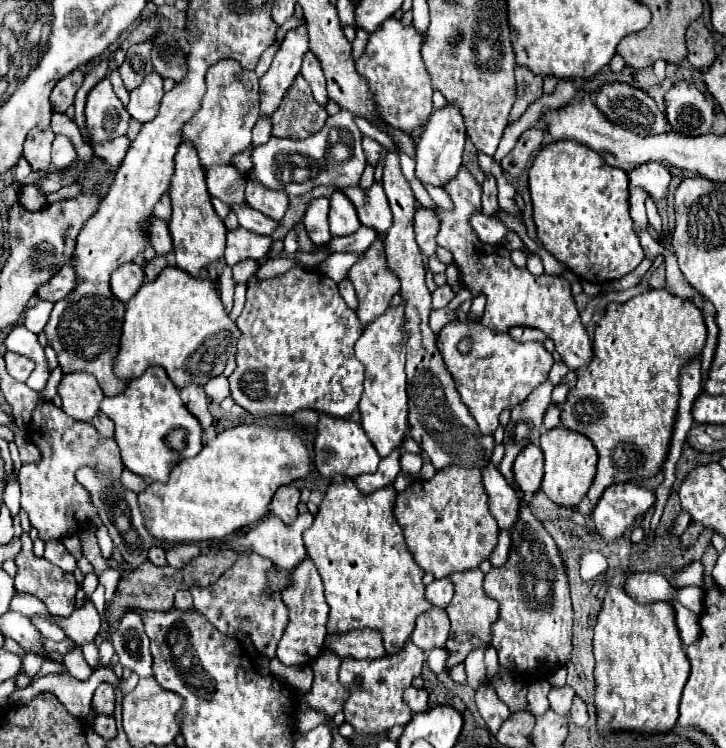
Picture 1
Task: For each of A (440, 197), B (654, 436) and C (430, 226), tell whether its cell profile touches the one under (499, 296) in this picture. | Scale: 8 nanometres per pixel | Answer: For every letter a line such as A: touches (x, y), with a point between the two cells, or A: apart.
A: touches (451, 201)
B: touches (592, 355)
C: touches (439, 227)

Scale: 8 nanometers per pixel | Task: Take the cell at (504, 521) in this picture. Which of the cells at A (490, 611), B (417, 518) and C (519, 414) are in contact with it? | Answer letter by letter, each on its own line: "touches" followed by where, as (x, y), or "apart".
A: apart
B: touches (488, 502)
C: touches (505, 478)

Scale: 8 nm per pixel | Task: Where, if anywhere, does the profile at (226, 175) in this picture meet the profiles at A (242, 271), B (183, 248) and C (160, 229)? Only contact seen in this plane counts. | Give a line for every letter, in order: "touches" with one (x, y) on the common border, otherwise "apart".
A: apart
B: touches (205, 184)
C: apart

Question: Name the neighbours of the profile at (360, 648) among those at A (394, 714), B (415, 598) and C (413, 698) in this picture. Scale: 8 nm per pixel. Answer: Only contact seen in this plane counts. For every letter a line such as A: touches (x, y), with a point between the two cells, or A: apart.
A: touches (364, 659)
B: touches (370, 629)
C: apart

